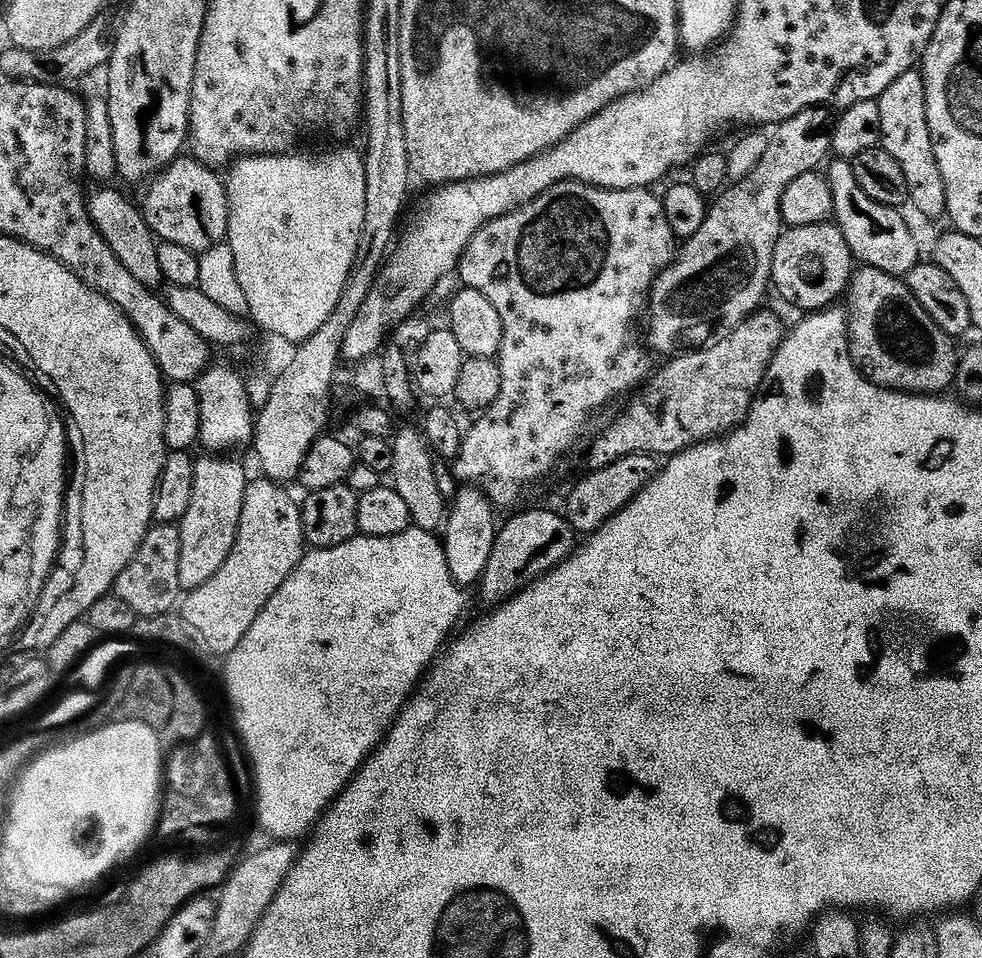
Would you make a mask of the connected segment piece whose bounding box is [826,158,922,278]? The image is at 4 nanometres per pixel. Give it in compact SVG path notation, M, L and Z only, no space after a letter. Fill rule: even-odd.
M833 159L827 168L828 185L834 194L834 223L840 229L842 238L846 238L846 246L850 246L853 261L877 268L891 276L906 278L910 270L914 270L914 266L921 263L922 246L911 234L910 226L904 220L904 212L900 208L874 202L874 198L870 198L870 194L866 194L866 190L858 186L851 159Z

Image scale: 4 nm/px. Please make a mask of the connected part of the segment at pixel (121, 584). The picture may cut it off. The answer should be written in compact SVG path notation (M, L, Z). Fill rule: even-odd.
M156 524L149 528L142 546L138 546L126 570L118 574L114 595L122 598L122 602L126 602L126 606L130 606L137 617L169 615L182 596L178 582L178 558L182 558L179 527L176 524Z

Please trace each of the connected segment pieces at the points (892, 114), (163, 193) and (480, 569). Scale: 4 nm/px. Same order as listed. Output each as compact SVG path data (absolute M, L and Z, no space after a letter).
M913 70L902 74L894 86L881 94L882 147L902 166L906 174L906 186L911 207L922 210L927 218L943 217L947 213L946 182L942 182L942 170L938 170L938 158L934 154L934 142L926 118L926 82L923 71Z
M188 154L181 155L173 164L169 164L147 185L148 193L144 196L144 204L142 203L142 211L146 222L152 227L152 233L165 244L186 246L188 250L197 254L225 243L228 238L228 219L230 218L228 189L225 181L219 180L216 176L219 175L208 165Z
M464 486L454 500L454 506L444 524L442 543L450 566L451 576L456 584L463 588L477 585L483 579L486 563L490 560L490 553L494 548L498 519L496 520L496 506L492 503L483 489L476 486Z

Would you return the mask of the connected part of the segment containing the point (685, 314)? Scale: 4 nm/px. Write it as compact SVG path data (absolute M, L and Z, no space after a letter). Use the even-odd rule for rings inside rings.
M827 107L807 108L802 110L802 114L794 114L794 118L773 131L776 133L771 133L766 154L762 154L762 162L754 166L752 173L739 181L729 196L722 197L717 204L709 207L702 230L683 241L670 267L665 268L652 283L650 315L646 320L646 344L653 353L661 352L664 358L668 358L673 354L707 348L717 338L734 331L761 307L759 304L763 302L764 295L770 292L774 250L785 227L780 213L782 194L786 194L786 186L790 186L794 178L817 171L821 167L819 164L823 165L829 159L833 127L834 116Z

